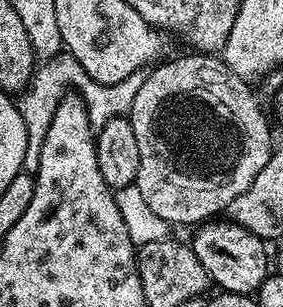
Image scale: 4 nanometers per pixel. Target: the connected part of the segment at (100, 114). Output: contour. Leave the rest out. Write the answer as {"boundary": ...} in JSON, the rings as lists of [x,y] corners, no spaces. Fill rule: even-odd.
{"boundary":[[[60,53],[51,59],[44,60],[17,99],[21,121],[25,121],[25,133],[27,134],[23,171],[34,173],[38,169],[41,141],[45,141],[45,133],[49,133],[49,121],[53,121],[53,117],[57,113],[57,105],[61,105],[64,95],[72,89],[78,89],[81,92],[83,104],[87,106],[87,116],[91,118],[91,126],[98,129],[110,119],[118,119],[130,112],[133,97],[137,97],[137,89],[141,89],[142,84],[142,74],[130,75],[125,77],[125,81],[117,81],[113,85],[94,83],[92,79],[87,78],[75,58],[66,53]],[[75,87],[80,87],[80,89]]]}

